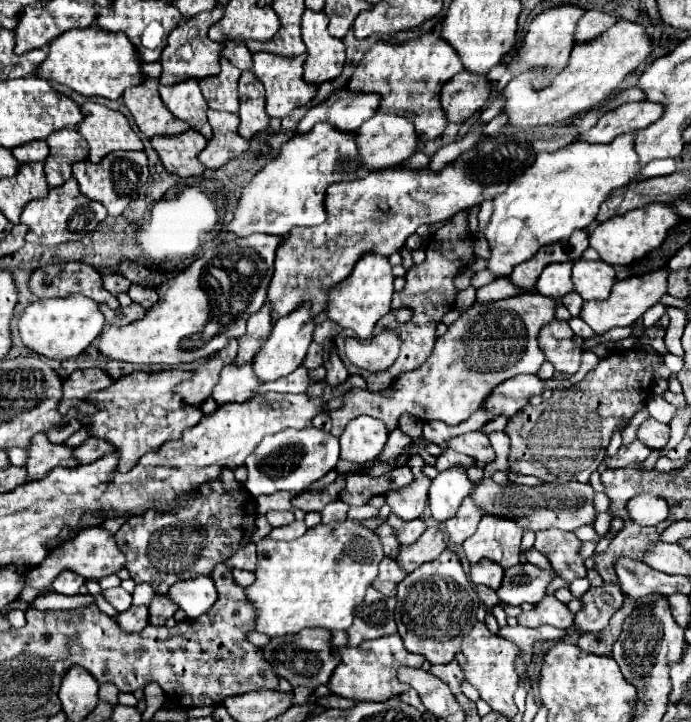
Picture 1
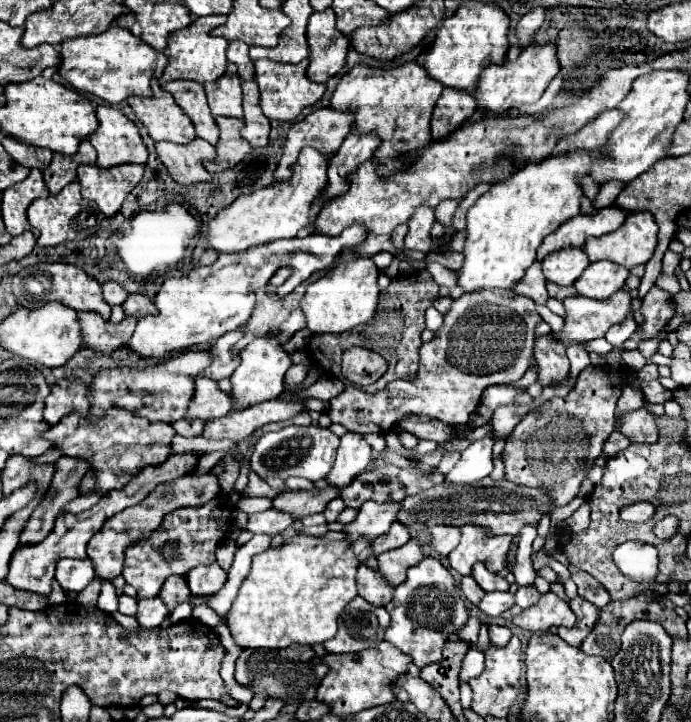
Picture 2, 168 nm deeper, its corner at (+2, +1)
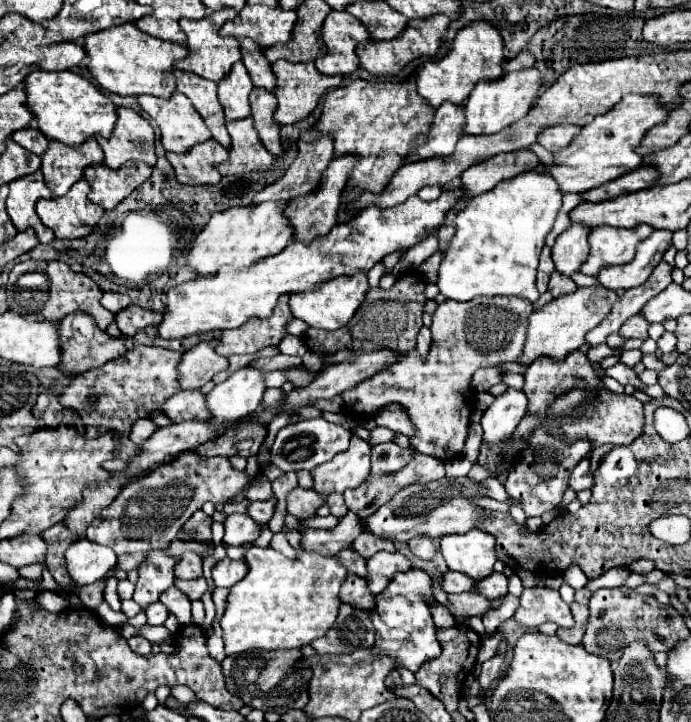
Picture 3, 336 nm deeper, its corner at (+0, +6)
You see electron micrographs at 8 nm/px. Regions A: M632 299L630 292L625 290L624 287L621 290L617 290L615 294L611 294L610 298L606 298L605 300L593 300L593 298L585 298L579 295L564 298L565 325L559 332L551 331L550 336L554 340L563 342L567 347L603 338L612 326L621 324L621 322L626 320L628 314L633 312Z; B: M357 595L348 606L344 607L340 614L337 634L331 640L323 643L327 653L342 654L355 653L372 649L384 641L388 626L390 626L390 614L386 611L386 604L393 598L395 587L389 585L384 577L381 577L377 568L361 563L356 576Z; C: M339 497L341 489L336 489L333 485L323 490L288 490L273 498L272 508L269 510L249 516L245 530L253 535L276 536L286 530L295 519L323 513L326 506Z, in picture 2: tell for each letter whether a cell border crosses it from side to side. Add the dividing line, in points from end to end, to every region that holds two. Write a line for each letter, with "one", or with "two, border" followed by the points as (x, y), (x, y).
A: one
B: two, border (357, 595), (374, 605), (384, 607)
C: two, border (272, 508), (282, 509), (294, 519)

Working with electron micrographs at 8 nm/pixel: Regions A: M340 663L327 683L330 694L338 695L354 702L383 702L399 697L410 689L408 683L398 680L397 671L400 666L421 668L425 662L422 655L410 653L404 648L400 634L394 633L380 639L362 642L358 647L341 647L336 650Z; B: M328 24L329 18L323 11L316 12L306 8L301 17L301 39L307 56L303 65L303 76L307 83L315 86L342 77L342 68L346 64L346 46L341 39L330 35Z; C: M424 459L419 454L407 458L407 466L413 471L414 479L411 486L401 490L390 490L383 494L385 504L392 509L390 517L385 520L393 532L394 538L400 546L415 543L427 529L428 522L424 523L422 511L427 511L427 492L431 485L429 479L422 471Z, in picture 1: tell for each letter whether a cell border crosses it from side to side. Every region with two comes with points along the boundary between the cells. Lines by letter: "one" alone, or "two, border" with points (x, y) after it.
A: one
B: one
C: two, border (392, 514), (394, 513), (404, 520), (423, 517)

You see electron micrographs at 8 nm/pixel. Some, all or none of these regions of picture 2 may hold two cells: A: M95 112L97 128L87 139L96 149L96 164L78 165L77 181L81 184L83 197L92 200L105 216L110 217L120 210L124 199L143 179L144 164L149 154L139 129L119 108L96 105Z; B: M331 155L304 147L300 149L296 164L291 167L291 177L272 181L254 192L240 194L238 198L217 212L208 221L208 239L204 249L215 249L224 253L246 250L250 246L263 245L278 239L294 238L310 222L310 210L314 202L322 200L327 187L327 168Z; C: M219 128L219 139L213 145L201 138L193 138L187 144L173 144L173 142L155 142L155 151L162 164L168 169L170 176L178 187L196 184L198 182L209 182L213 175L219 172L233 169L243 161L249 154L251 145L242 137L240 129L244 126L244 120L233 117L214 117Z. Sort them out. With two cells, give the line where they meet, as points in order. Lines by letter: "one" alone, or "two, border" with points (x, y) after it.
A: two, border (95, 164), (104, 168), (124, 162), (135, 162), (143, 165)
B: one
C: two, border (215, 145), (213, 158), (203, 163), (204, 167), (212, 175)

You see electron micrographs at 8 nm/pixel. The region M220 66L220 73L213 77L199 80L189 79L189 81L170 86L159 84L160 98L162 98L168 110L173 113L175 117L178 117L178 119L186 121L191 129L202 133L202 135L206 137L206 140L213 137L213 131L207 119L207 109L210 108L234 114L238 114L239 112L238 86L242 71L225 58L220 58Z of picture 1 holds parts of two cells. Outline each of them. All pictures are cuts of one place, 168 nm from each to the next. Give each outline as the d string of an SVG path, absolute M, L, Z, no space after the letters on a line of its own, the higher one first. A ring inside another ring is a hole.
M220 58L220 66L218 75L199 79L199 87L208 108L238 114L238 86L242 71L225 58Z
M189 79L170 86L159 84L159 93L164 105L175 117L186 121L191 129L202 133L206 140L213 137L213 131L207 119L209 108L198 80Z

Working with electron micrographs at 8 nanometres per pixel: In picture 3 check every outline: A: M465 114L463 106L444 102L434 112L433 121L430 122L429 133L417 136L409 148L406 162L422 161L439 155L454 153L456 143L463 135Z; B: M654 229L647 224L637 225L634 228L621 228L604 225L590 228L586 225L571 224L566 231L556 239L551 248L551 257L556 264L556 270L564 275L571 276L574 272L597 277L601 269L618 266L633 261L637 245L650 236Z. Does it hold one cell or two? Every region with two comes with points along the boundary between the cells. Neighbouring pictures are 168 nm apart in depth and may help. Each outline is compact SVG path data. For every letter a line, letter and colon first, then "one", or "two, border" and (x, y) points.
A: one
B: two, border (593, 228), (588, 235), (587, 256), (577, 269), (578, 271)

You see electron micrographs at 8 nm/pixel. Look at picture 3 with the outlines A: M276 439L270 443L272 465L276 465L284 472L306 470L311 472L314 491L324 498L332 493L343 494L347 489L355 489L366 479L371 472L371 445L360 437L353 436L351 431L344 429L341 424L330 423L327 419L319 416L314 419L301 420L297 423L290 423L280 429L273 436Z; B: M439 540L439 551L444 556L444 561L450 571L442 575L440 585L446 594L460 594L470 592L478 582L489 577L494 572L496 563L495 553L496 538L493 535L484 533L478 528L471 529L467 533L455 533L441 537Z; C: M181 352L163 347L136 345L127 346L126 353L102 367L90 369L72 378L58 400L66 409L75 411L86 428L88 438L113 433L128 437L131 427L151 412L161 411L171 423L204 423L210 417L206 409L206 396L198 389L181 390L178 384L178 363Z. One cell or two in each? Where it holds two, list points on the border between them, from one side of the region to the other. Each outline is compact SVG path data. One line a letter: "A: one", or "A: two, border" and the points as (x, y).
A: two, border (352, 435), (343, 451), (338, 452), (328, 461), (321, 462), (310, 471)
B: two, border (450, 571), (462, 572), (474, 582)
C: two, border (181, 390), (175, 392), (161, 406), (160, 410)

